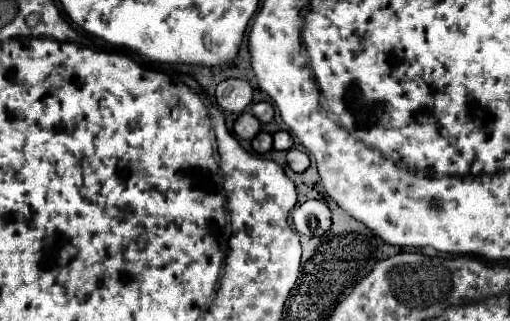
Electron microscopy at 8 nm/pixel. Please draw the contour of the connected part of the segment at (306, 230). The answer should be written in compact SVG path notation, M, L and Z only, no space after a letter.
M305 201L293 211L293 225L305 237L323 237L331 227L331 211L323 201Z

